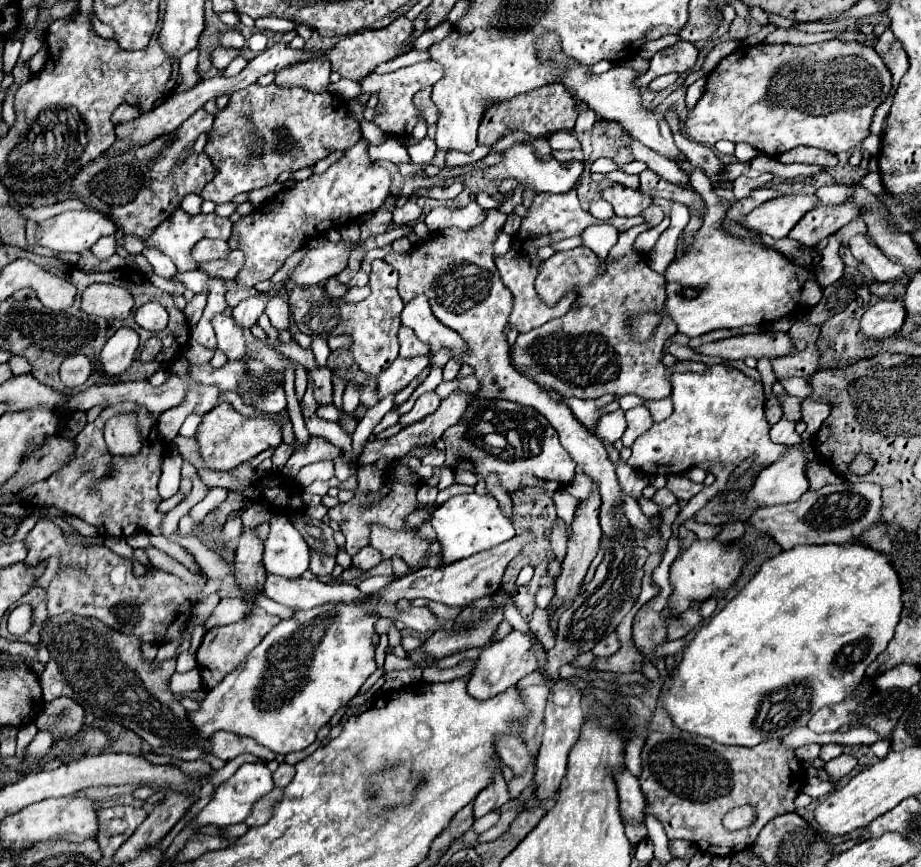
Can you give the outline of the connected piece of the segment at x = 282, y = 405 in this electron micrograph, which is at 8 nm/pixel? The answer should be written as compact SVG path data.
M281 386L275 388L273 392L265 392L265 396L261 392L257 392L255 396L257 396L257 400L255 400L257 410L275 412L275 414L287 412L287 398L285 398L285 392L283 392Z

